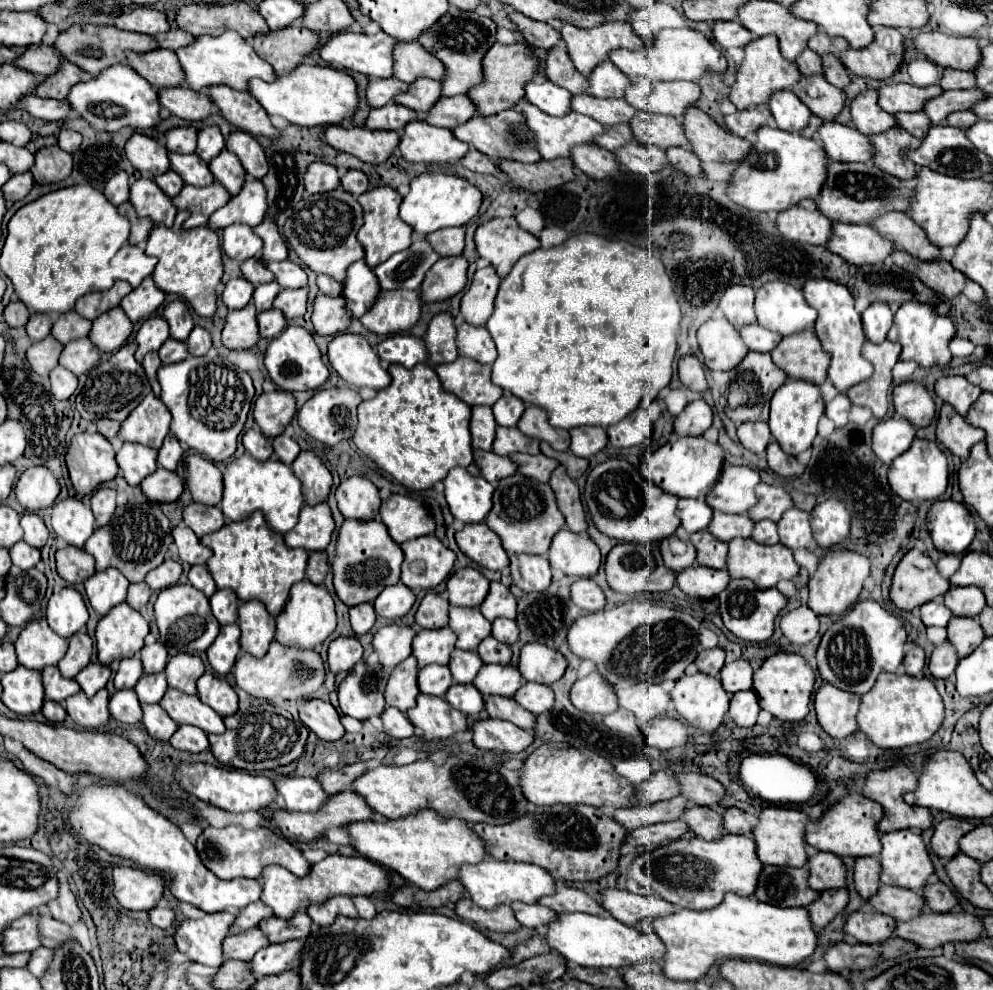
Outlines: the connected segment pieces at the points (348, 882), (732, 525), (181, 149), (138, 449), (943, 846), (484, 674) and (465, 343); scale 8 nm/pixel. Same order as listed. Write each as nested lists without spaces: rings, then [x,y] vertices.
[[[334,854],[334,856],[328,856],[322,862],[314,864],[310,874],[304,878],[294,876],[292,872],[288,872],[282,866],[268,866],[262,872],[262,882],[264,882],[264,886],[262,886],[262,898],[260,900],[264,904],[268,904],[278,918],[288,920],[298,910],[308,908],[310,904],[320,904],[324,900],[330,900],[332,896],[340,896],[340,894],[372,896],[378,892],[386,892],[390,886],[390,874],[382,866],[370,862],[368,858]]]
[[[714,512],[712,522],[708,524],[708,532],[716,536],[722,542],[730,542],[732,538],[748,538],[752,534],[754,522],[746,514],[726,514],[726,512]]]
[[[182,126],[166,132],[166,148],[168,152],[192,154],[196,150],[196,128]]]
[[[124,444],[116,452],[116,462],[122,470],[124,480],[130,486],[138,486],[148,474],[156,470],[156,456],[158,452],[144,444]]]
[[[944,818],[936,828],[934,828],[934,836],[932,836],[932,850],[944,858],[950,860],[960,852],[960,838],[964,834],[968,834],[974,828],[974,824],[970,824],[968,820],[962,818]]]
[[[484,664],[474,680],[474,686],[484,696],[506,696],[512,698],[516,690],[522,686],[522,674],[518,668],[502,666],[502,664]]]
[[[466,322],[458,324],[456,336],[458,352],[480,364],[492,364],[496,360],[496,348],[492,344],[490,332],[484,326],[472,326]]]

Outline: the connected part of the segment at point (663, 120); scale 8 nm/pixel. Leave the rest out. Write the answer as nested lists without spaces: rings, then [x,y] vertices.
[[[636,112],[634,120],[630,122],[630,128],[634,132],[634,138],[642,144],[652,144],[664,150],[672,146],[688,146],[682,124],[672,116]]]

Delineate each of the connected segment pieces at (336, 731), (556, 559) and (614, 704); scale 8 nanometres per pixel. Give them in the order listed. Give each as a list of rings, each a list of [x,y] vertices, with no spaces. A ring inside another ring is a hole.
[[[306,700],[300,708],[300,720],[302,724],[312,730],[320,740],[334,742],[344,736],[344,726],[340,724],[340,716],[336,708],[326,700]]]
[[[562,528],[552,538],[550,566],[562,570],[568,576],[590,578],[600,568],[600,550],[586,532],[574,534]]]
[[[596,670],[574,682],[570,690],[570,700],[580,712],[588,714],[604,716],[618,708],[618,698],[612,686]]]

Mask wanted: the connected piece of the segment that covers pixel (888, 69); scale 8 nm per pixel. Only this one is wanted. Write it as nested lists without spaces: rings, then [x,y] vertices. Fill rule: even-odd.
[[[896,28],[876,30],[876,40],[860,50],[848,48],[840,54],[842,64],[856,76],[886,80],[904,62],[904,36]]]

